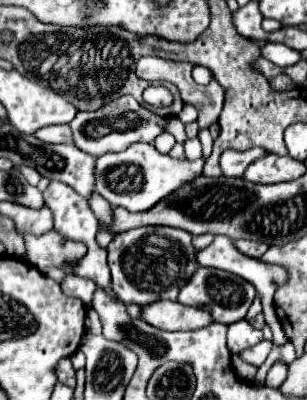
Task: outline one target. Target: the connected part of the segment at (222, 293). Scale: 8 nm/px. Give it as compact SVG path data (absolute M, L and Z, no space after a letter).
M201 267L195 271L195 275L191 277L191 281L181 289L179 293L179 301L183 305L193 305L193 307L201 307L205 311L209 311L213 315L213 321L217 323L235 323L241 321L247 313L247 309L251 307L251 303L255 301L255 287L247 281L243 281L241 277L235 277L233 273L223 273L221 269L207 269Z

